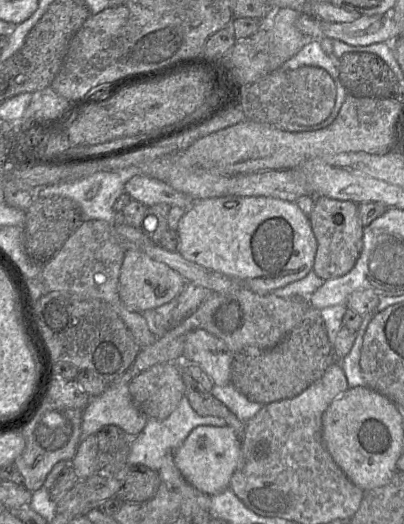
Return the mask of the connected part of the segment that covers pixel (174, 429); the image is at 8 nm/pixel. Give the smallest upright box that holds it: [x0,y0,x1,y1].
[127,396,227,471]

